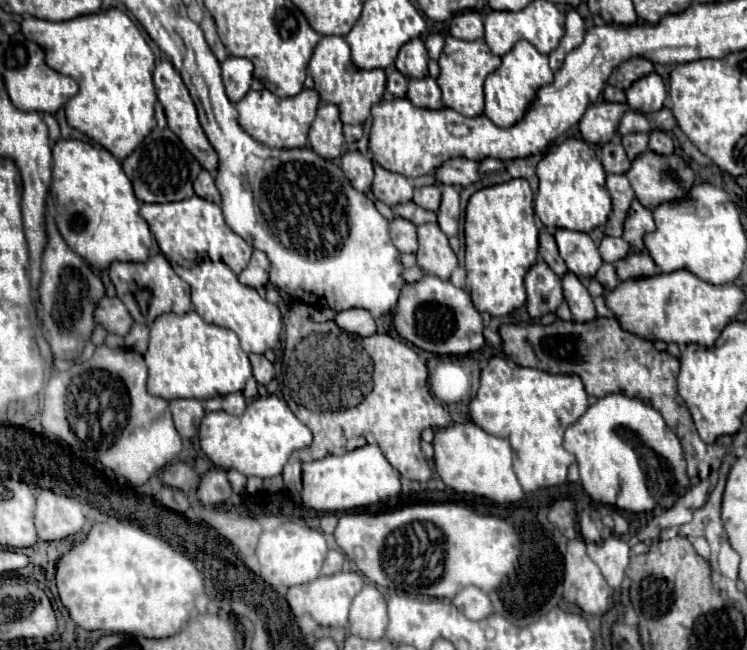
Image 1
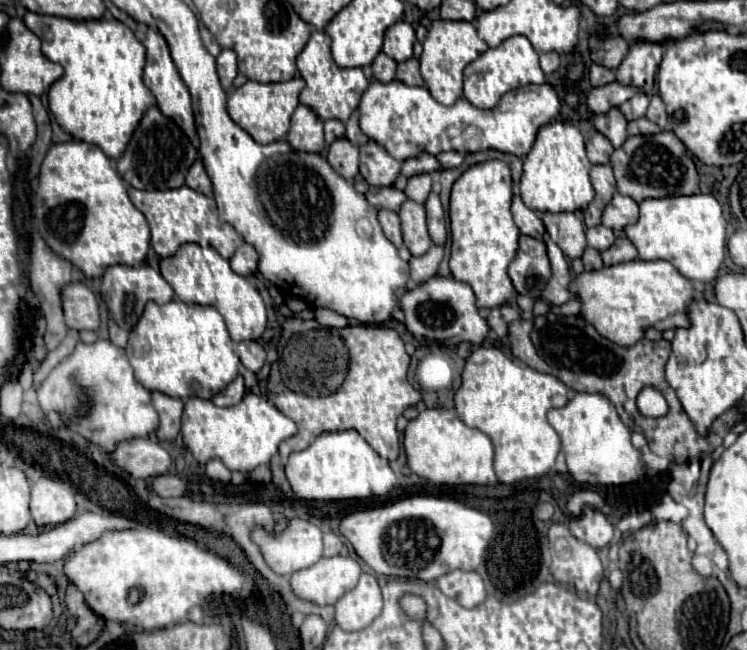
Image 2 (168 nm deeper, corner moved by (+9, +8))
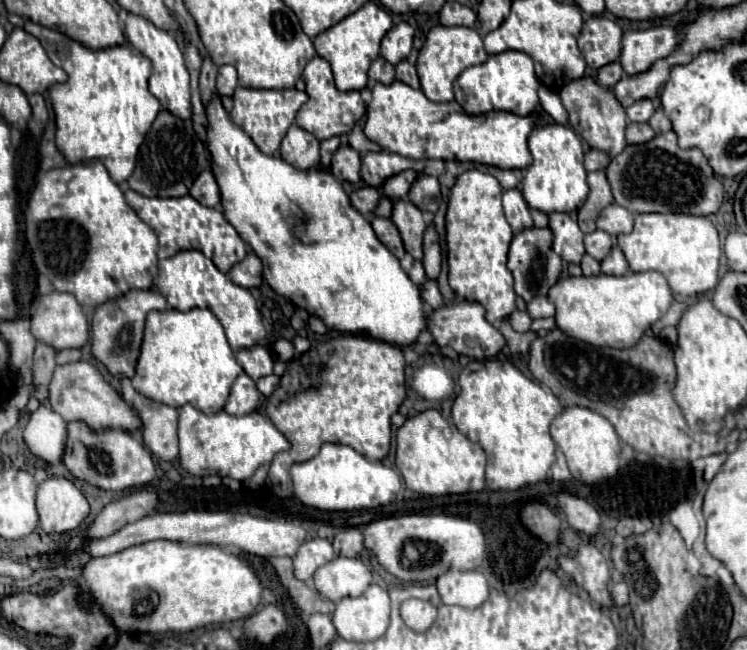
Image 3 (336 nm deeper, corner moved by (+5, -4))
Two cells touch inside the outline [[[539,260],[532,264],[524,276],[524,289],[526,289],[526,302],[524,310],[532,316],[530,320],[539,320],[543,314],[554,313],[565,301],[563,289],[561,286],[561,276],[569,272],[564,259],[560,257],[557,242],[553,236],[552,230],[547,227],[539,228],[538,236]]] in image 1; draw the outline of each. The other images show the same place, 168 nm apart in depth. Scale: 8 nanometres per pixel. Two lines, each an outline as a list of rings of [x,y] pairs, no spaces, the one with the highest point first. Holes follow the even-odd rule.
[[[547,227],[539,228],[538,252],[539,257],[550,266],[557,276],[563,276],[565,272],[569,272],[564,259],[560,257],[552,230]]]
[[[539,258],[532,264],[524,276],[526,302],[524,310],[532,316],[530,320],[539,320],[543,314],[554,313],[565,301],[561,286],[561,276]]]

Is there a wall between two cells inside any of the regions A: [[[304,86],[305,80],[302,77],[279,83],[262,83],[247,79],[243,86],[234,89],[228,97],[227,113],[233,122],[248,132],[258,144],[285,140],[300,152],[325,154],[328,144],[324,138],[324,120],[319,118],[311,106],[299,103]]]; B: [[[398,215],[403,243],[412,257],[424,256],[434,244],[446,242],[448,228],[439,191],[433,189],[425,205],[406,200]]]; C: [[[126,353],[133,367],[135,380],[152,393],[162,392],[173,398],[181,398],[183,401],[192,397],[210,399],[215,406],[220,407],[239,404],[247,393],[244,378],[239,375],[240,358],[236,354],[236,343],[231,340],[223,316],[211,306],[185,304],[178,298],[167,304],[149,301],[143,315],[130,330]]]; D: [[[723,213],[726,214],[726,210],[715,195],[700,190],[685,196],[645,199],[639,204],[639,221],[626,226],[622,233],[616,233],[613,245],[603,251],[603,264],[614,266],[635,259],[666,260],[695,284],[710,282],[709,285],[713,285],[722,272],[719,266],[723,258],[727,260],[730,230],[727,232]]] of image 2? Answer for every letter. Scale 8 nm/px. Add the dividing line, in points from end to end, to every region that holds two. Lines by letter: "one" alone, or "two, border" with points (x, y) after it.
A: two, border (299, 104), (292, 111), (285, 139)
B: two, border (425, 205), (426, 228), (430, 239), (434, 243)
C: two, border (238, 375), (224, 388), (210, 399)
D: two, border (623, 231), (634, 245), (638, 258)

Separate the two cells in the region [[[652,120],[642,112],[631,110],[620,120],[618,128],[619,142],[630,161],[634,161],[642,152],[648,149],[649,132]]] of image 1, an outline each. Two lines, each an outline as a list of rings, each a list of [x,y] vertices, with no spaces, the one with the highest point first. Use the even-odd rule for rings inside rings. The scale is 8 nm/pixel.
[[[630,109],[622,116],[617,133],[618,136],[635,132],[649,133],[651,132],[651,126],[652,120],[650,116]]]
[[[635,132],[619,136],[619,142],[630,161],[634,161],[642,152],[648,149],[649,133]]]

